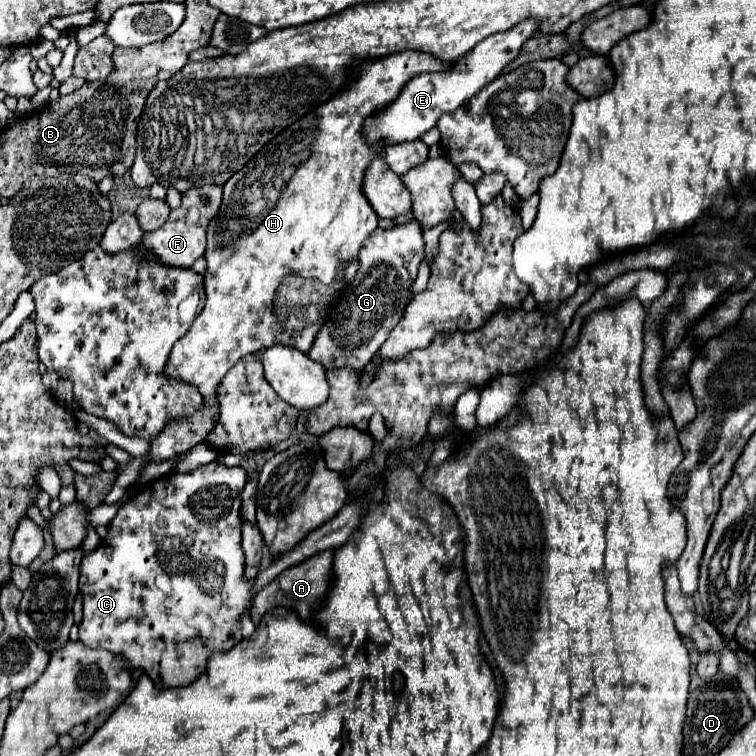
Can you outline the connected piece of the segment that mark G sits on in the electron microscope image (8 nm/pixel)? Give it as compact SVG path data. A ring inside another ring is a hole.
M416 219L390 231L378 229L368 239L368 245L360 249L360 273L356 273L354 281L348 283L344 293L330 309L326 323L316 335L308 355L314 361L320 361L326 369L364 369L364 365L374 357L376 349L380 349L380 345L386 341L388 333L396 327L396 321L400 321L422 259L424 227Z

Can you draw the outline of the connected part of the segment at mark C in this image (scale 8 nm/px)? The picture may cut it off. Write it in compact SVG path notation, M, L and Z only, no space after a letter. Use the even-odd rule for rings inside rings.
M216 461L198 467L190 473L170 473L164 475L150 485L140 487L116 513L116 517L108 525L108 535L102 539L100 547L92 553L84 555L80 563L80 593L84 603L84 619L80 623L80 641L90 649L108 649L114 655L122 655L124 661L130 667L142 667L152 679L158 679L158 687L180 687L192 683L200 673L204 673L210 657L218 651L230 651L238 641L242 641L240 629L238 629L238 617L244 609L252 605L250 599L250 583L242 579L244 573L244 553L240 549L240 537L242 537L242 519L240 519L240 493L248 481L248 475L242 467L226 467ZM180 553L186 553L186 557L192 563L202 565L180 565Z

